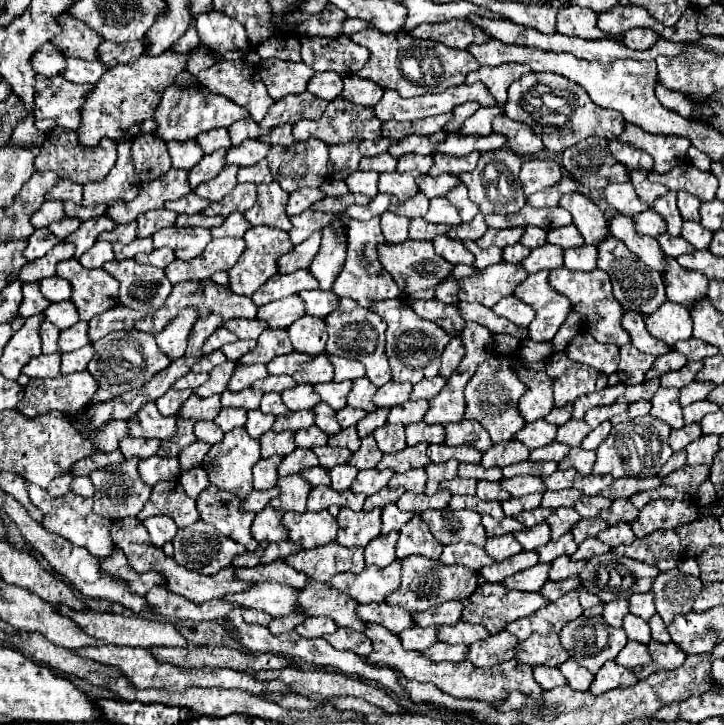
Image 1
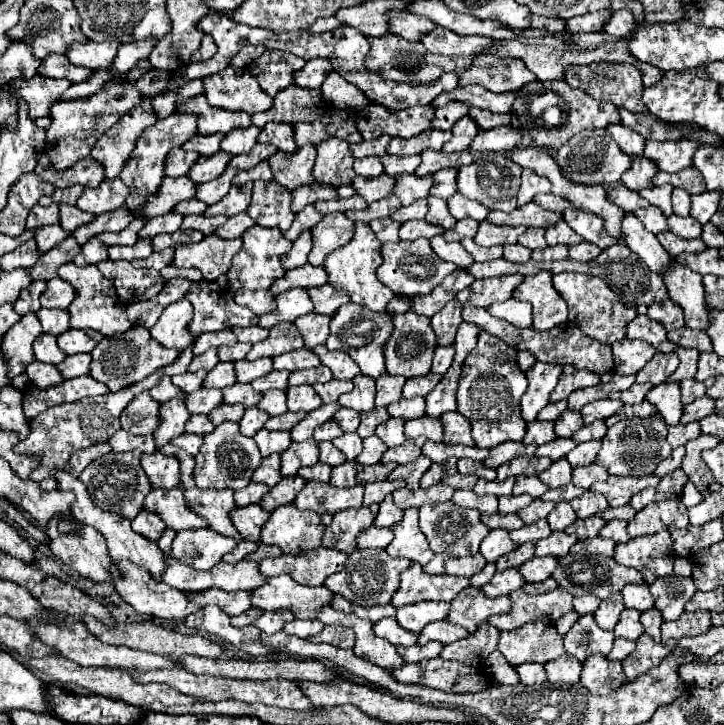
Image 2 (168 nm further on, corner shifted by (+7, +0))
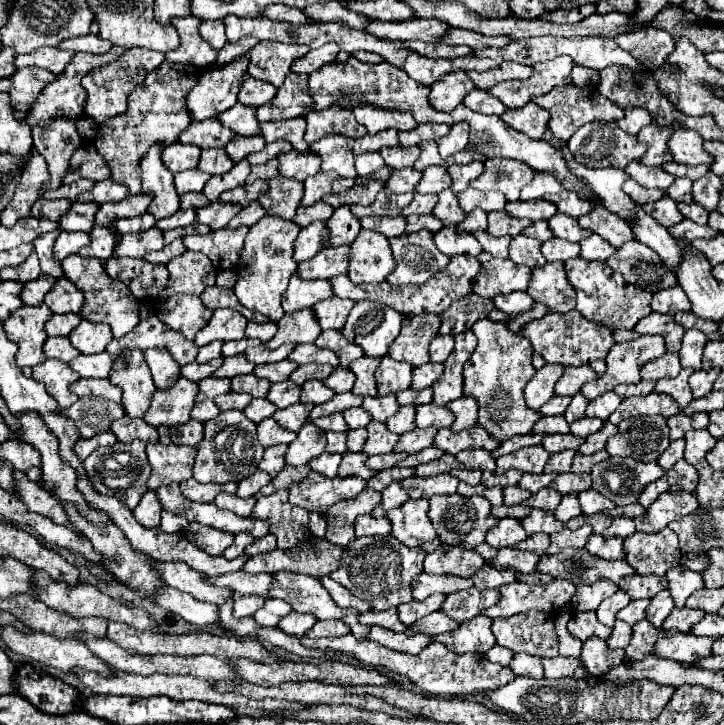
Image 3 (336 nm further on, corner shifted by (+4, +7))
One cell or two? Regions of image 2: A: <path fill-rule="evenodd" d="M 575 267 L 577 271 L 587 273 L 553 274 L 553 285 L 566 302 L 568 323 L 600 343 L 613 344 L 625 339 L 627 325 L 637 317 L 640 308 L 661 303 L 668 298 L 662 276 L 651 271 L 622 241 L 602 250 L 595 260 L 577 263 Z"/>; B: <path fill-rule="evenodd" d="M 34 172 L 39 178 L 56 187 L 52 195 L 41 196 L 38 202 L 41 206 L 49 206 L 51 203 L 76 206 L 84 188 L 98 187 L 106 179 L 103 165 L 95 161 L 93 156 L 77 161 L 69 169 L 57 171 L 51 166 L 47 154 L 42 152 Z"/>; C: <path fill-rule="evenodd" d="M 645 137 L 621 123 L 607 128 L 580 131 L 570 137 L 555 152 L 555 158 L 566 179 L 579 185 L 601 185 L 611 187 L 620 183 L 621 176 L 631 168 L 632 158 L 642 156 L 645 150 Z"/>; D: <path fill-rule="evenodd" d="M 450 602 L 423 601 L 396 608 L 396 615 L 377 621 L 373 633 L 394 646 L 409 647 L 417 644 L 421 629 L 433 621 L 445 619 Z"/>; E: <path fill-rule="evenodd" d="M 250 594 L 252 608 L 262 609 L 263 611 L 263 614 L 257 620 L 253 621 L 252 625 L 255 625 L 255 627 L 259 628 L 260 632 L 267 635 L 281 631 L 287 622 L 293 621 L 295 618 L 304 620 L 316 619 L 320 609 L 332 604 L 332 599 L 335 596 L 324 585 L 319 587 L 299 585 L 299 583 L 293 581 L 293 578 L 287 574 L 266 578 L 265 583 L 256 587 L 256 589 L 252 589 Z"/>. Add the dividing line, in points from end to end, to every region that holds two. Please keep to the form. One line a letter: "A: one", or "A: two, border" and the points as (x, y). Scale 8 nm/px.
A: two, border (587, 273), (599, 276), (624, 304), (636, 305), (639, 308)
B: two, border (84, 187), (81, 184), (73, 184), (56, 188)
C: two, border (607, 128), (616, 145), (632, 157)
D: two, border (394, 616), (404, 628), (418, 634)
E: two, border (263, 612), (265, 610), (284, 608), (291, 611), (296, 617)

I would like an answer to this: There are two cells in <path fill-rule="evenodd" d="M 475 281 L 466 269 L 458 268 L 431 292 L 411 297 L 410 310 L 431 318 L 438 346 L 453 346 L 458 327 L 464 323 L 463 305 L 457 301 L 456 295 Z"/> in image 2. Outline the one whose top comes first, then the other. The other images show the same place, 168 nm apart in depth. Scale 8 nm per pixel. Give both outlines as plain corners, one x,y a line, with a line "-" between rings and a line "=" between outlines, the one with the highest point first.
455,269
431,292
423,296
411,297
410,310
417,315
431,318
433,314
439,313
446,303
455,299
459,291
466,289
475,281
475,277
470,275
466,269
=
455,298
446,303
439,313
433,314
431,326
438,346
453,346
458,327
464,323
462,310
463,305

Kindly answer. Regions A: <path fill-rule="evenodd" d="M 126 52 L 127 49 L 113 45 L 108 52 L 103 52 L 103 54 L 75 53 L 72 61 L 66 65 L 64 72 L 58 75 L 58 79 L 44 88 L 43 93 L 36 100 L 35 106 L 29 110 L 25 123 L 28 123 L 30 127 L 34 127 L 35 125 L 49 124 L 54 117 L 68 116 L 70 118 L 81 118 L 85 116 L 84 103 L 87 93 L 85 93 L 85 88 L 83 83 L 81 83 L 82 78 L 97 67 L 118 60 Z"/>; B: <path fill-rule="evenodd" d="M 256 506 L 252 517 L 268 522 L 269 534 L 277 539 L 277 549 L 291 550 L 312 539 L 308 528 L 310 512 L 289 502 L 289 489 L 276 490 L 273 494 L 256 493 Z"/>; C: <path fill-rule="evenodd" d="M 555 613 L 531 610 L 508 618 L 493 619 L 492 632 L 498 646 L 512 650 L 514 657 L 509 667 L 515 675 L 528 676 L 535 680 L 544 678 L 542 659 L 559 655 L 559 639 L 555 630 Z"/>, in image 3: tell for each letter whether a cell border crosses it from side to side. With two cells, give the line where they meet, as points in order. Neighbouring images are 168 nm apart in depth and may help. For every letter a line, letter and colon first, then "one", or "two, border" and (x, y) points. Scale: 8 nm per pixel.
A: one
B: one
C: two, border (515, 653), (525, 652), (537, 655), (541, 659)

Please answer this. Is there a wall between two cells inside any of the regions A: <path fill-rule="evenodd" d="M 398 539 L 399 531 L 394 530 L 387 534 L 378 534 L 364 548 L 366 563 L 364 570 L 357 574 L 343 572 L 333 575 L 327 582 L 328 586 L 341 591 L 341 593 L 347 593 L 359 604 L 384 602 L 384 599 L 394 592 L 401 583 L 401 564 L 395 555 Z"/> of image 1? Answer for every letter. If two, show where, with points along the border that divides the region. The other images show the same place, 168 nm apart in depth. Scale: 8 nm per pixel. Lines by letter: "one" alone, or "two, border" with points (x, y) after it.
A: two, border (397, 560), (385, 566), (366, 564)

